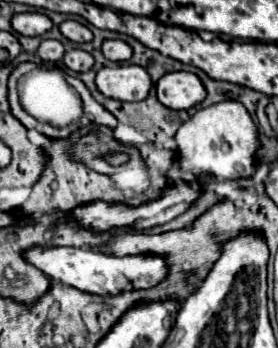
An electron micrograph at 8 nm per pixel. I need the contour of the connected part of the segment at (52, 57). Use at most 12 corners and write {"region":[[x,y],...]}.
{"region":[[44,39],[38,57],[56,63],[64,55],[64,45],[56,39]]}

